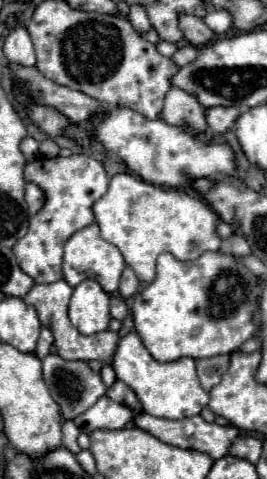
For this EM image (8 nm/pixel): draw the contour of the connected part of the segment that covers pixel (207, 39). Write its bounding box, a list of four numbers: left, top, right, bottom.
[180,16,214,48]

